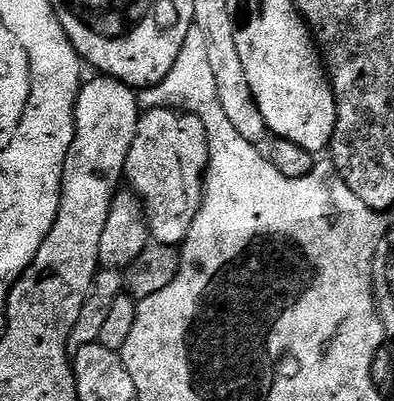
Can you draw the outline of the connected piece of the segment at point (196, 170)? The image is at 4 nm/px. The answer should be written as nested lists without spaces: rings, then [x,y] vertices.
[[[177,107],[168,109],[148,109],[138,118],[136,139],[128,151],[125,180],[130,181],[129,188],[137,193],[143,209],[146,211],[146,227],[151,238],[159,245],[181,246],[186,240],[192,223],[202,210],[202,186],[206,176],[206,166],[210,163],[208,135],[204,123],[193,113],[187,113]]]

